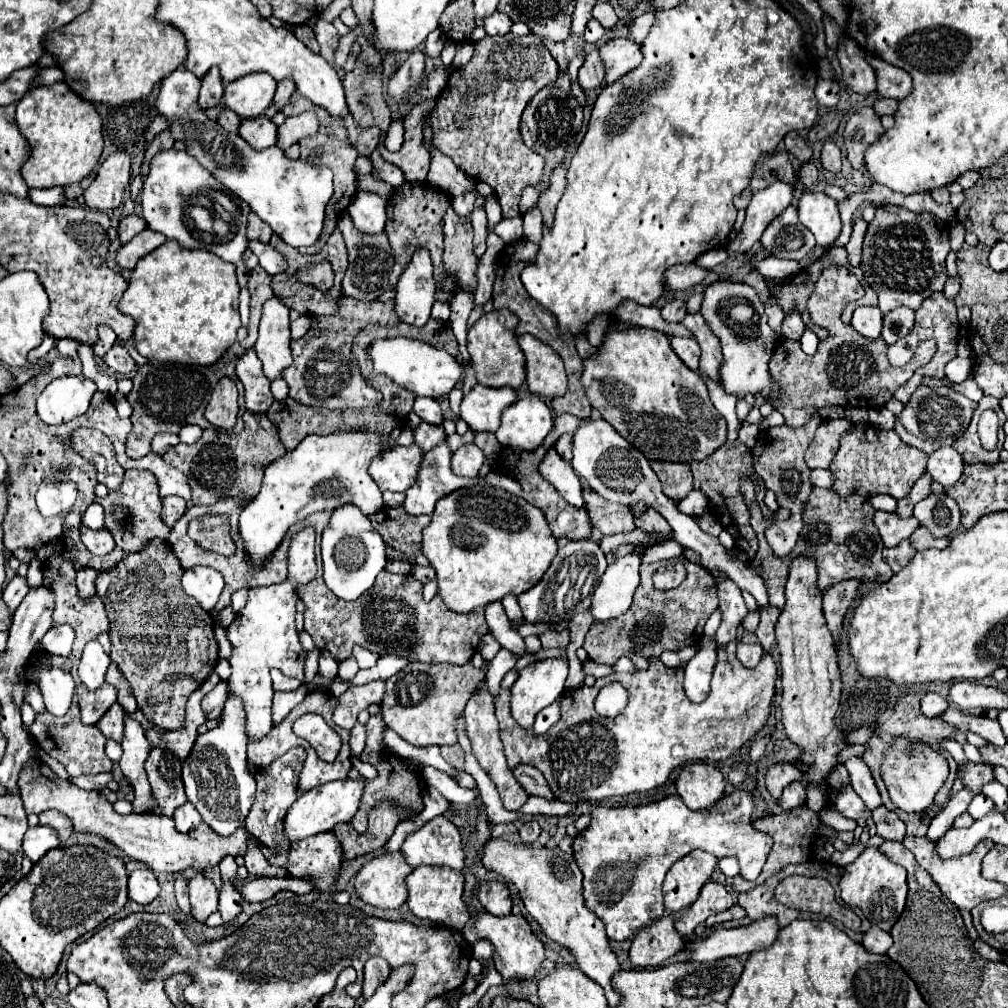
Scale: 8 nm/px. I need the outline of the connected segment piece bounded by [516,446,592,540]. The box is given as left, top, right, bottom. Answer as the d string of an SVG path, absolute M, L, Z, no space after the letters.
M539 446L530 452L522 452L522 456L520 456L520 460L518 460L518 476L516 476L516 480L520 482L520 486L522 486L522 490L524 490L522 496L524 496L524 500L528 500L532 506L538 506L538 508L544 510L544 516L546 516L546 520L548 520L548 526L550 526L554 538L562 538L562 536L568 538L568 540L588 538L590 532L592 532L592 524L590 524L590 520L588 520L586 508L576 510L576 508L568 506L566 500L558 494L558 490L556 490L546 478L542 478L542 474L538 472L538 464L540 464L547 451L548 450L543 446Z

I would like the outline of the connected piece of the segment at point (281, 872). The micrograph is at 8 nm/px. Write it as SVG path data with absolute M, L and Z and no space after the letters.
M250 838L246 854L244 855L244 865L250 874L254 876L276 876L276 878L284 878L288 876L286 868L278 868L268 864L266 858L262 858L261 848L254 840Z

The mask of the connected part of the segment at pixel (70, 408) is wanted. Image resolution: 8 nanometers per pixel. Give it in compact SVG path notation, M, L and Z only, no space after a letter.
M84 374L52 380L38 398L38 416L46 424L62 424L82 416L94 396L94 380Z

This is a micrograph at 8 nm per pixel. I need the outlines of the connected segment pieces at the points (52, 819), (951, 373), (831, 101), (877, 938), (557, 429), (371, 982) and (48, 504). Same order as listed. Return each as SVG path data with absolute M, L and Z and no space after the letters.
M48 810L48 812L42 812L40 814L40 822L42 826L50 826L58 832L58 840L60 840L60 846L72 836L72 822L70 818L66 818L64 814L60 812L54 812L54 810Z
M956 357L945 367L946 377L955 383L962 383L968 379L973 372L973 363L970 358Z
M818 80L816 84L816 98L822 106L836 106L840 100L840 86L836 80Z
M872 926L868 932L864 932L862 946L872 954L886 954L888 948L892 946L892 936L890 936L890 932L886 932L878 926Z
M558 416L558 418L556 418L556 426L554 426L554 430L548 434L544 446L550 448L550 446L556 442L556 438L558 438L560 434L564 434L564 432L570 432L570 434L572 434L572 432L578 428L578 422L582 422L582 418L578 418L578 416Z
M370 958L364 966L364 986L362 986L362 996L370 998L376 988L386 982L390 976L390 966L384 962L384 958Z
M48 480L40 486L36 494L36 504L44 517L68 512L76 500L76 484Z

